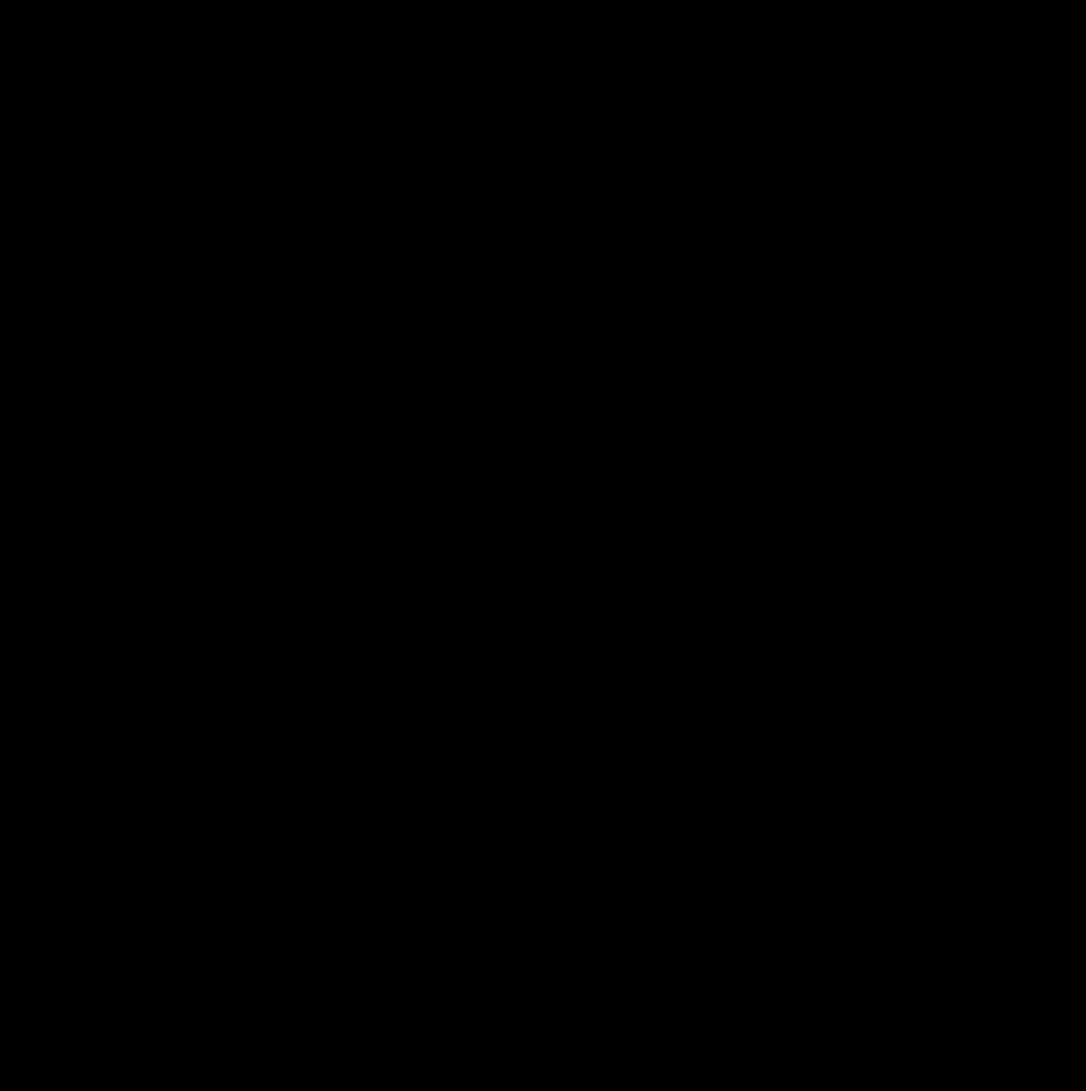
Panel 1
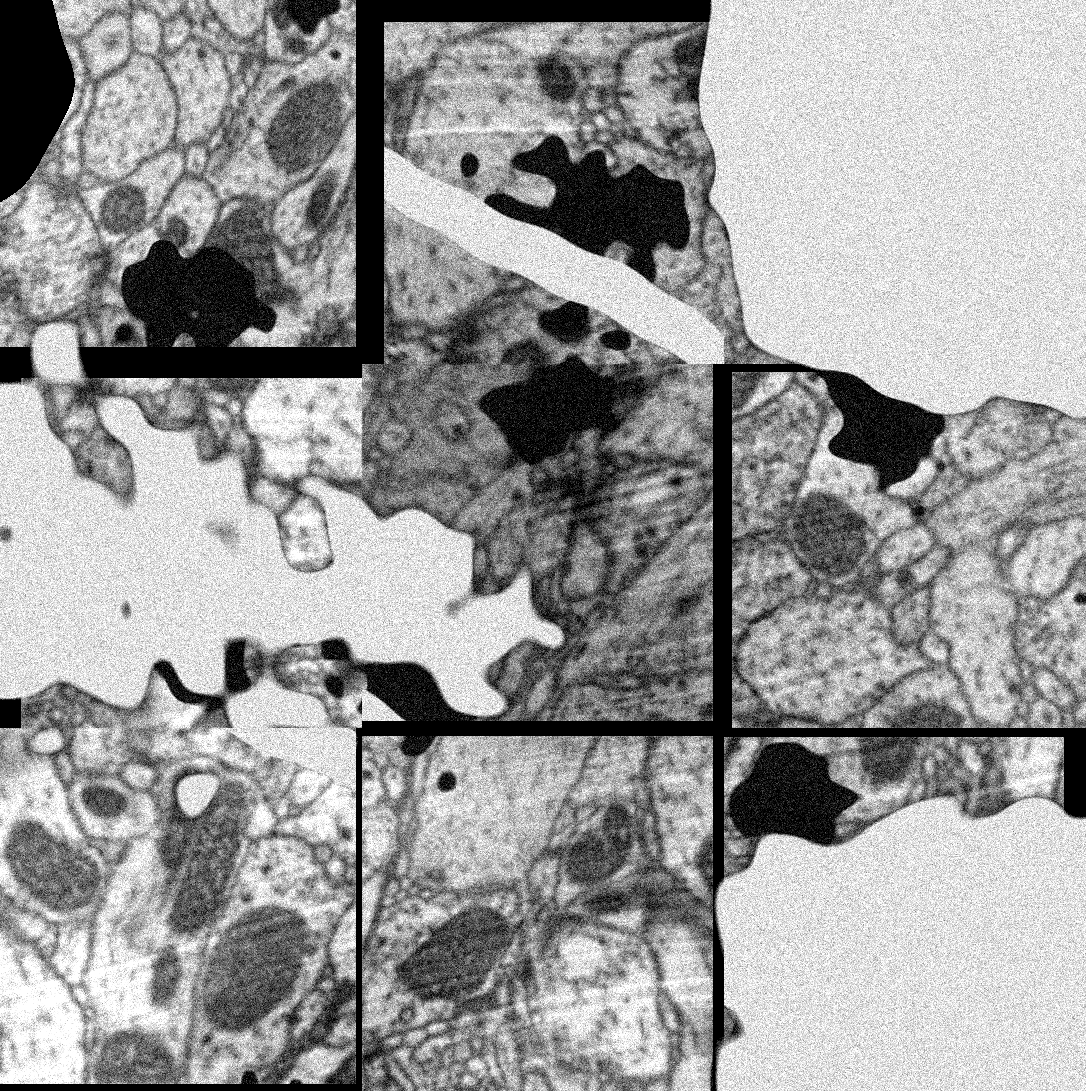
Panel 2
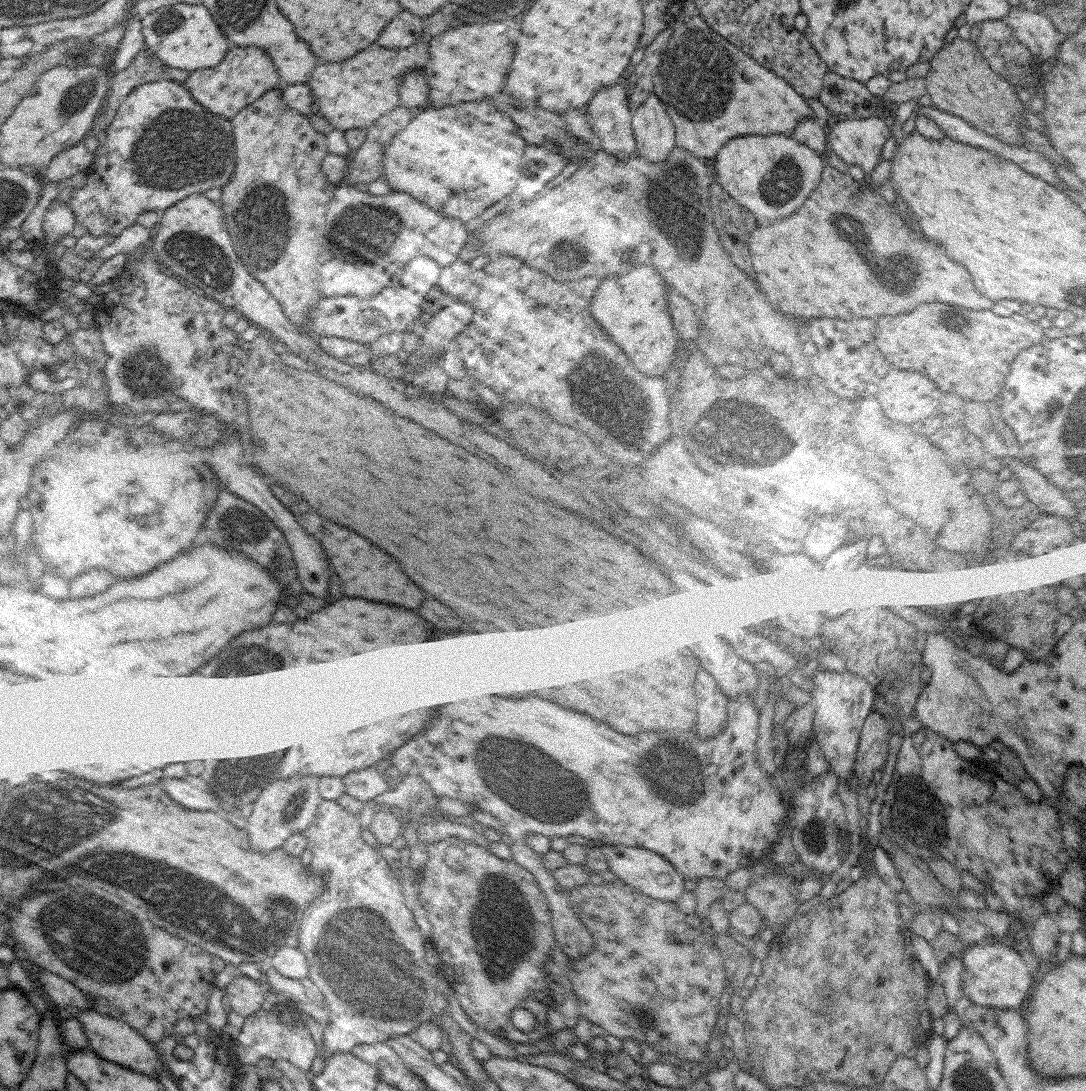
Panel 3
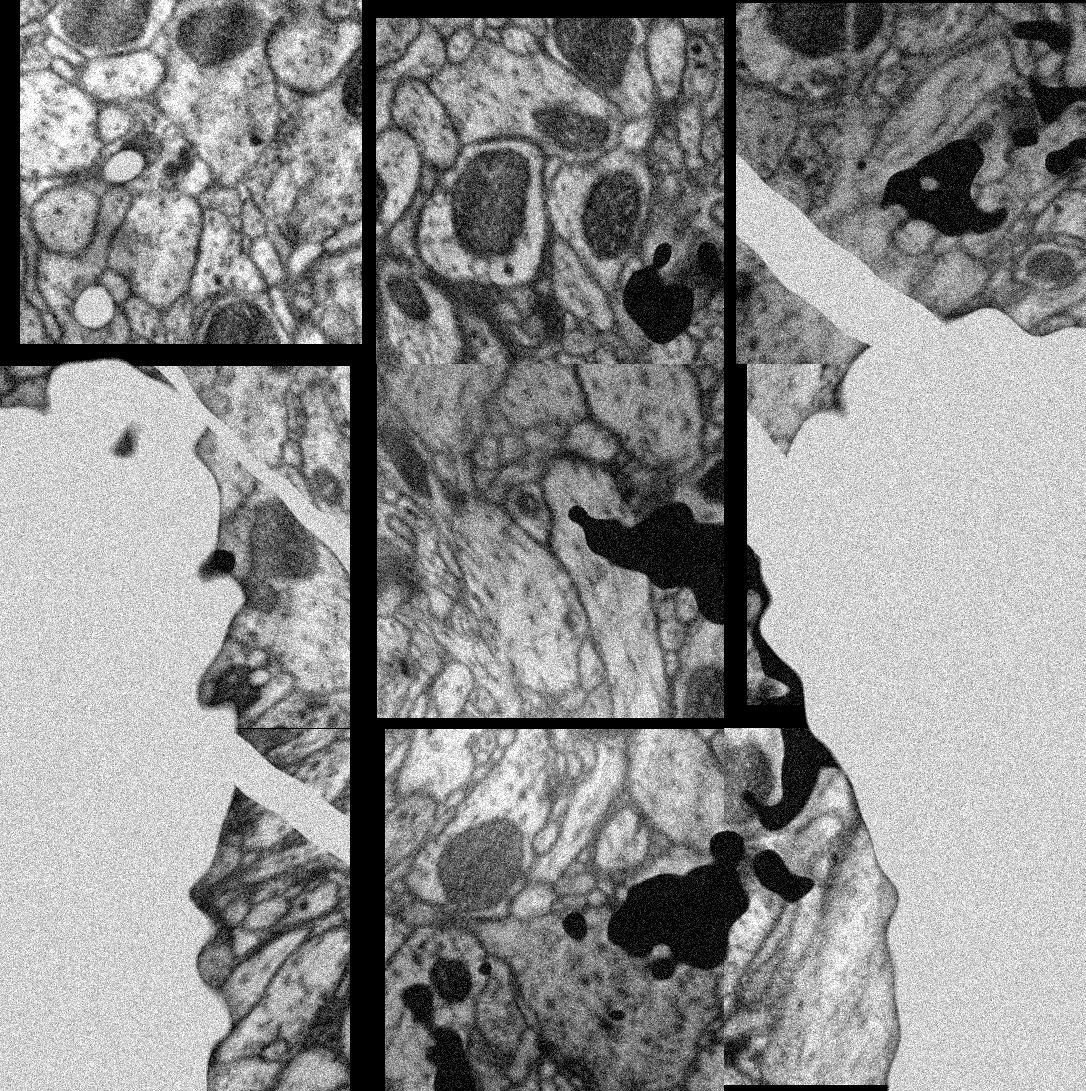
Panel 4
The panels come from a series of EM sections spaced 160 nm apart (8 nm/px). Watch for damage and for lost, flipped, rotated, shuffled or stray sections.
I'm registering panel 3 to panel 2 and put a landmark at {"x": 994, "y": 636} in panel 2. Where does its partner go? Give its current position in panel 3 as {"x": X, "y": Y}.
{"x": 541, "y": 245}

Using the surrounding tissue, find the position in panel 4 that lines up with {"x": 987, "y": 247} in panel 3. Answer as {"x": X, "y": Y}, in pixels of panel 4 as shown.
{"x": 229, "y": 472}

